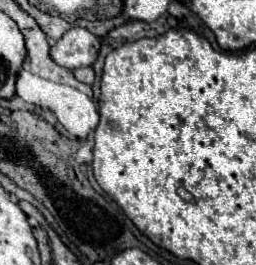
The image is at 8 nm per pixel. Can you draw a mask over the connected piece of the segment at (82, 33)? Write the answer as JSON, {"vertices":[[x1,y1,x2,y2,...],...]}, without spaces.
{"vertices":[[71,27,61,39,51,45,51,57,57,65,67,69,89,67,97,61,101,41,81,27]]}

